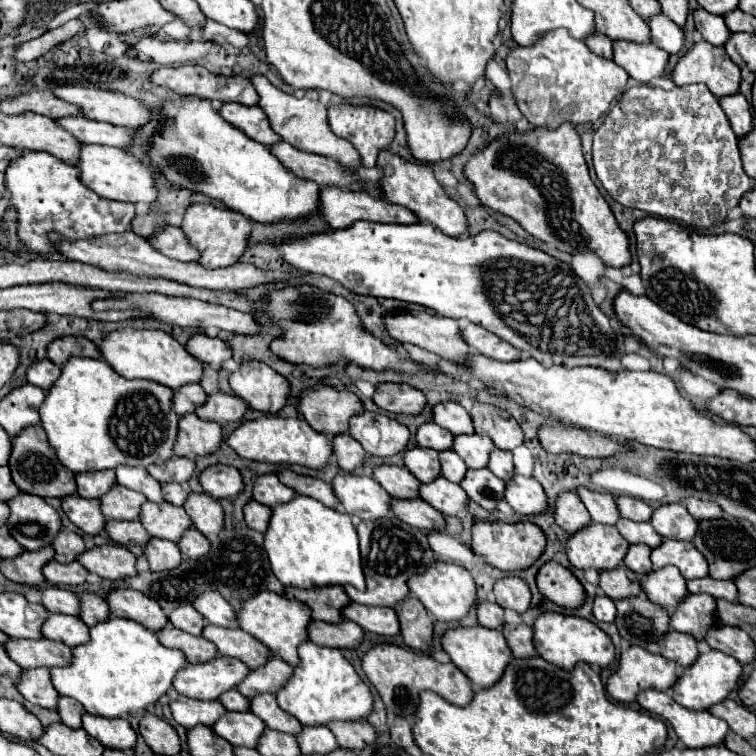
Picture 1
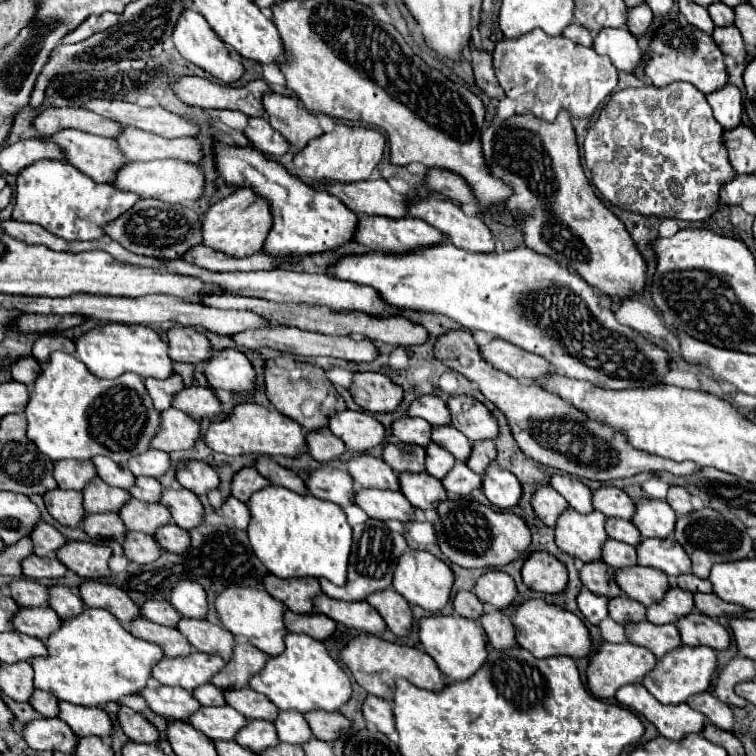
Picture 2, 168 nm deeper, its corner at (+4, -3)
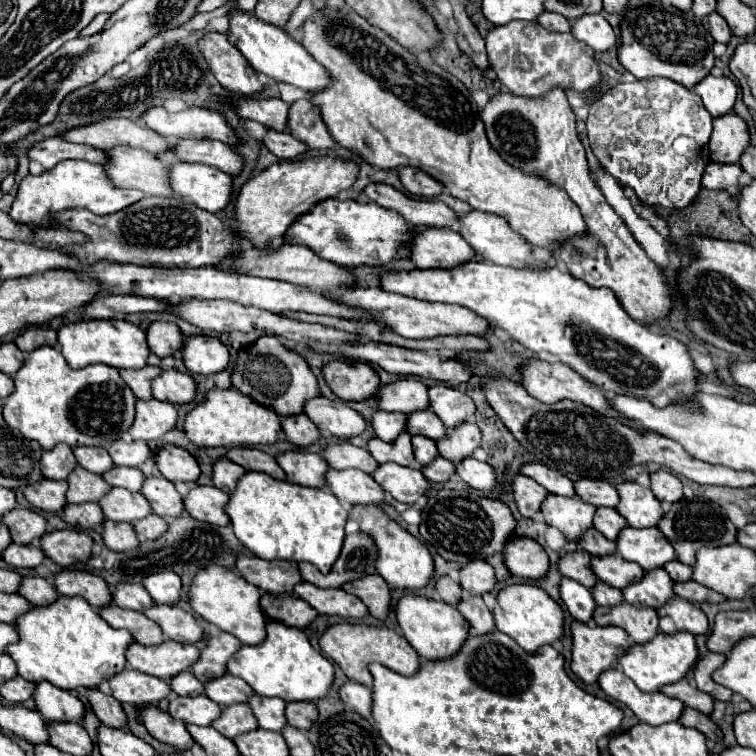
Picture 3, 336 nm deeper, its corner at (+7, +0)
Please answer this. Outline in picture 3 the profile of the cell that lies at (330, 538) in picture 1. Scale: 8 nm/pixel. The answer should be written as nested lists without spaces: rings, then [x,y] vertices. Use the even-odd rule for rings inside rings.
[[[247,472],[239,484],[237,490],[229,496],[227,514],[231,516],[231,526],[235,530],[235,536],[241,540],[241,544],[255,556],[263,560],[293,560],[293,562],[309,562],[319,568],[319,572],[327,574],[331,572],[335,560],[339,558],[343,540],[345,540],[345,520],[347,512],[339,504],[339,500],[323,490],[323,488],[305,488],[299,484],[275,480],[267,474],[259,472]]]

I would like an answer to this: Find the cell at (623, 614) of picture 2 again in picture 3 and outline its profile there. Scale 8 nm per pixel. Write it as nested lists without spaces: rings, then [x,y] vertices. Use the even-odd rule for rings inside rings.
[[[603,582],[595,584],[595,588],[591,592],[593,592],[593,598],[599,606],[617,606],[623,602],[623,592],[613,586],[607,586]]]

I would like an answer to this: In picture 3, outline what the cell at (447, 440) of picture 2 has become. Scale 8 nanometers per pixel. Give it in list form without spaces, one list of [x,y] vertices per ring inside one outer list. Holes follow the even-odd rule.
[[[419,410],[419,412],[409,414],[407,432],[411,436],[421,434],[421,436],[427,436],[431,440],[441,440],[447,434],[447,426],[435,416],[435,412],[431,412],[431,410]]]

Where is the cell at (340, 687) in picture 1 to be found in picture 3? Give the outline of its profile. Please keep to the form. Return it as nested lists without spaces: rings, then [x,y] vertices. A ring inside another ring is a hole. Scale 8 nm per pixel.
[[[267,622],[267,638],[257,646],[243,646],[227,664],[227,672],[243,678],[257,694],[285,698],[285,702],[313,702],[329,694],[335,668],[309,642],[303,630],[281,622]]]

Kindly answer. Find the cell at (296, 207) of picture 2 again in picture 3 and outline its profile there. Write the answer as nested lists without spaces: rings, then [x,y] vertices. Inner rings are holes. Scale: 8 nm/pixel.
[[[331,198],[331,200],[321,200],[319,204],[315,204],[315,208],[311,208],[311,212],[307,212],[307,216],[301,216],[293,224],[293,228],[285,232],[285,242],[307,246],[307,248],[315,250],[317,256],[321,256],[325,260],[331,260],[339,266],[361,266],[361,264],[385,266],[393,258],[405,258],[407,256],[403,246],[411,240],[411,232],[413,232],[413,228],[397,212],[381,208],[375,202],[357,202],[357,200]]]

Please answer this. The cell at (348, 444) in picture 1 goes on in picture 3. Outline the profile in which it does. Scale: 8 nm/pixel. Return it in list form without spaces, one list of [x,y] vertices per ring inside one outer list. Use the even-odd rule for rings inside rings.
[[[305,414],[283,418],[283,432],[287,440],[299,448],[305,448],[321,440],[321,432],[315,428],[315,424]]]

